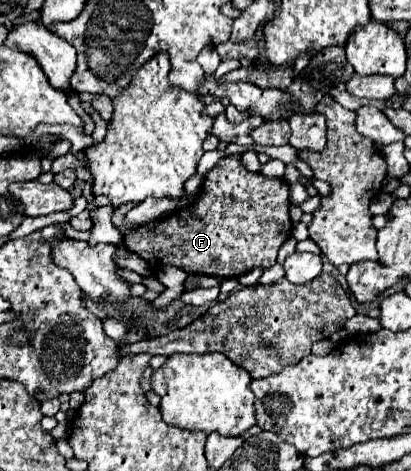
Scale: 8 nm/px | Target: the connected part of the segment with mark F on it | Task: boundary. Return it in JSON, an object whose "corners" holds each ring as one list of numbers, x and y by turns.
{"corners":[[237,154,221,158,213,170,207,172,201,186,199,198,193,206,173,212,161,220,145,226,131,226,123,218,129,210,115,210,113,224,123,232,123,242,131,252,139,254,151,268,151,272,161,270,161,266,181,266,187,274,203,274,217,278,237,278,253,268,271,268,277,260,279,246,291,236,293,222,289,220,289,186,279,178,265,178,259,172,249,172]]}

